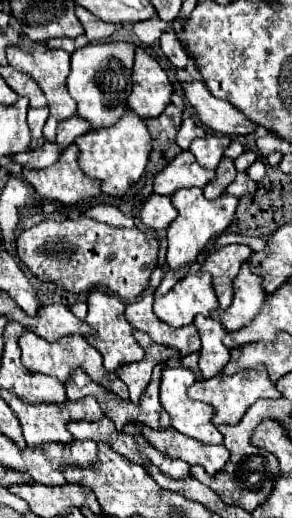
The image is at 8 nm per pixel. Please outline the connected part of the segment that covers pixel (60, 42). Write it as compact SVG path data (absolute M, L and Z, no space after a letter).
M57 38L57 40L49 40L47 44L45 44L47 48L61 48L61 50L65 50L65 52L73 52L75 50L75 42L71 40L71 38Z

